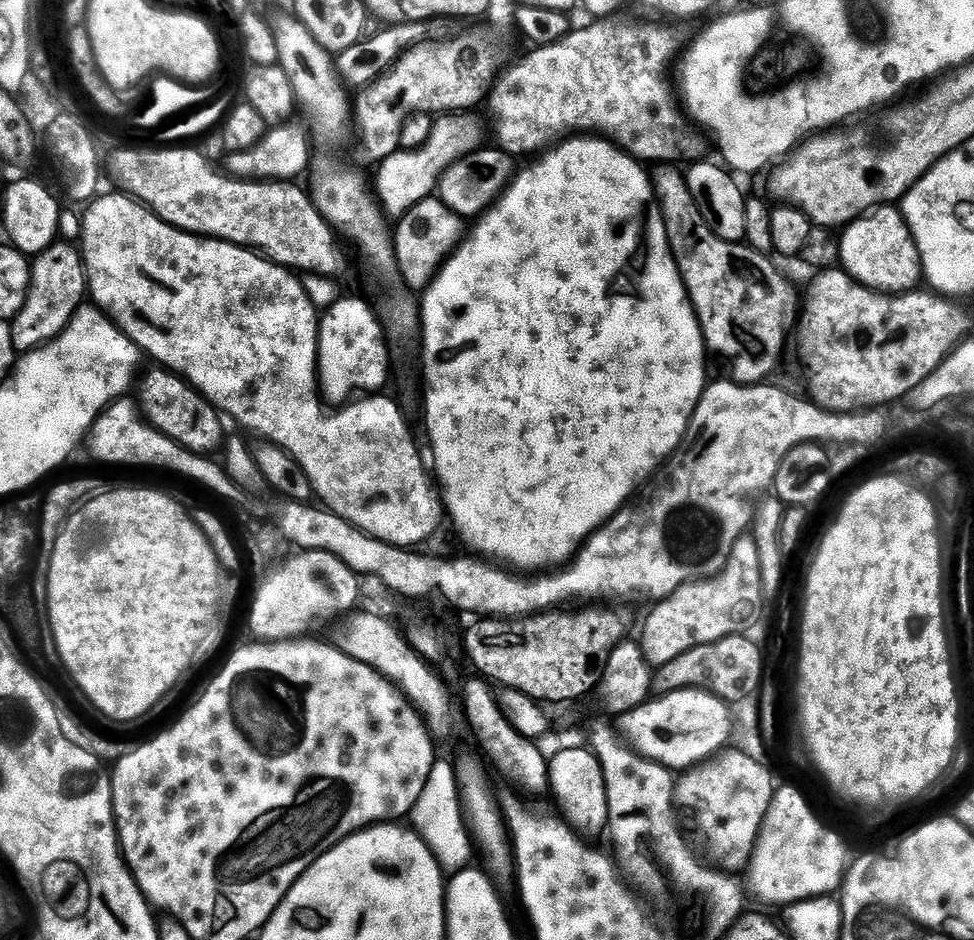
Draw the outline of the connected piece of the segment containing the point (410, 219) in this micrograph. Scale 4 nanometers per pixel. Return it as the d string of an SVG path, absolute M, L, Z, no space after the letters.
M429 198L418 202L405 216L394 224L394 243L396 245L396 267L398 276L409 289L427 289L440 271L438 260L447 260L466 239L465 217L458 215L444 205L439 198Z

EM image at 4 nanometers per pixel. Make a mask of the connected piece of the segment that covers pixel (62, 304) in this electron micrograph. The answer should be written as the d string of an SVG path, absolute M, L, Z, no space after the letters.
M57 242L51 244L46 251L41 252L30 264L32 281L28 287L28 297L22 306L22 310L10 321L12 330L12 344L17 353L23 354L48 343L55 336L61 336L64 327L72 321L72 315L77 312L86 300L86 277L84 275L84 257L81 249L72 244Z

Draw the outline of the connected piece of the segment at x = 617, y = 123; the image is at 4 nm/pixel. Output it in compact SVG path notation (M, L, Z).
M620 18L597 19L592 22L596 24L588 24L577 32L576 29L569 31L564 39L550 46L533 47L529 56L522 57L513 68L505 67L501 71L486 100L496 123L495 143L499 151L513 158L531 157L573 134L595 134L611 140L617 148L641 162L652 160L679 165L680 160L700 162L705 159L705 137L699 131L688 132L689 121L668 85L668 67L676 51L677 56L681 51L679 34L664 24L627 24L616 19Z

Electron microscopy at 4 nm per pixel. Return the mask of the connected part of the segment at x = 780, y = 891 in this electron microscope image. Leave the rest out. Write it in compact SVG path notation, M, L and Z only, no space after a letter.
M777 787L746 869L749 890L764 904L787 906L835 893L847 871L839 840L816 824L796 792Z

